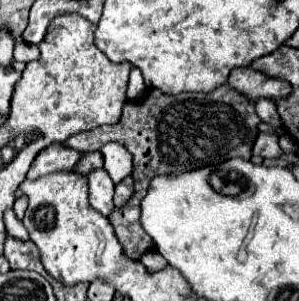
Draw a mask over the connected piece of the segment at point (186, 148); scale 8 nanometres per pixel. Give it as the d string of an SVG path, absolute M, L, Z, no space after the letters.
M228 84L214 88L212 92L182 92L176 96L148 88L142 100L126 100L120 122L78 132L62 144L78 152L90 152L100 150L106 142L118 142L134 156L134 196L124 206L114 208L114 212L108 214L108 220L114 226L124 252L130 258L140 258L152 246L152 238L144 234L138 220L140 200L144 198L150 180L156 174L180 174L186 170L220 164L236 156L250 160L252 146L258 136L258 124L260 118L254 110L254 102Z

